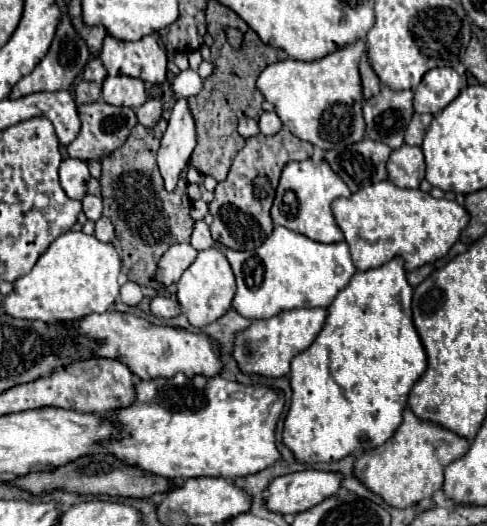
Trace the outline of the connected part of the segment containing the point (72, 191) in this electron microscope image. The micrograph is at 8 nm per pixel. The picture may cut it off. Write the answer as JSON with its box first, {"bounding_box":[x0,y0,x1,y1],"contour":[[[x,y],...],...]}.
{"bounding_box":[59,158,89,200],"contour":[[[65,158],[59,166],[59,180],[61,188],[69,198],[81,200],[87,194],[87,180],[89,180],[87,164],[75,158]]]}

